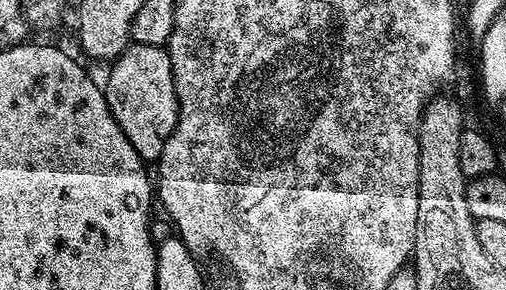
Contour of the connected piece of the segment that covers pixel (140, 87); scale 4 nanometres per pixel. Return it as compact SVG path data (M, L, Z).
M134 43L127 46L126 50L109 64L110 76L104 82L108 109L112 117L116 117L116 125L132 141L132 149L136 149L138 156L144 161L157 161L172 129L176 129L178 120L178 98L174 88L172 77L172 65L170 64L170 53L165 46L153 47L152 45L140 45Z

